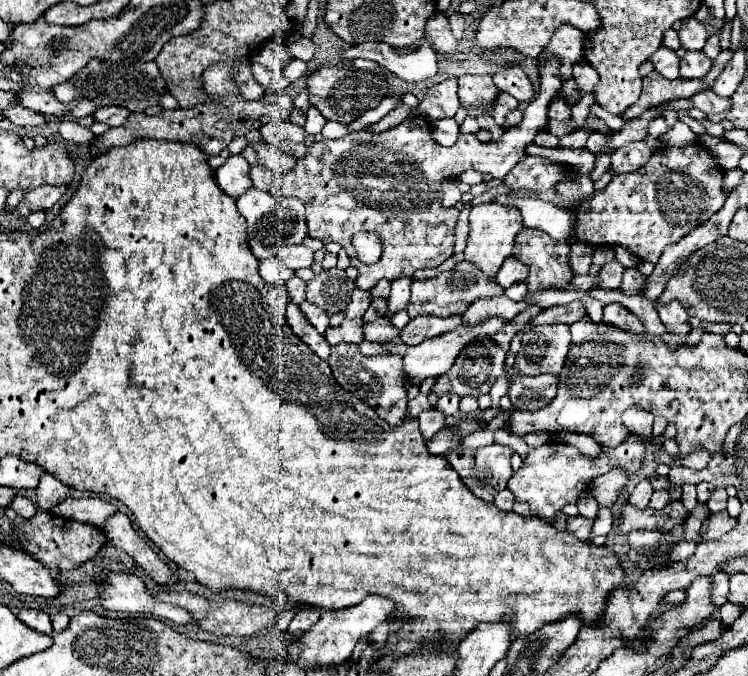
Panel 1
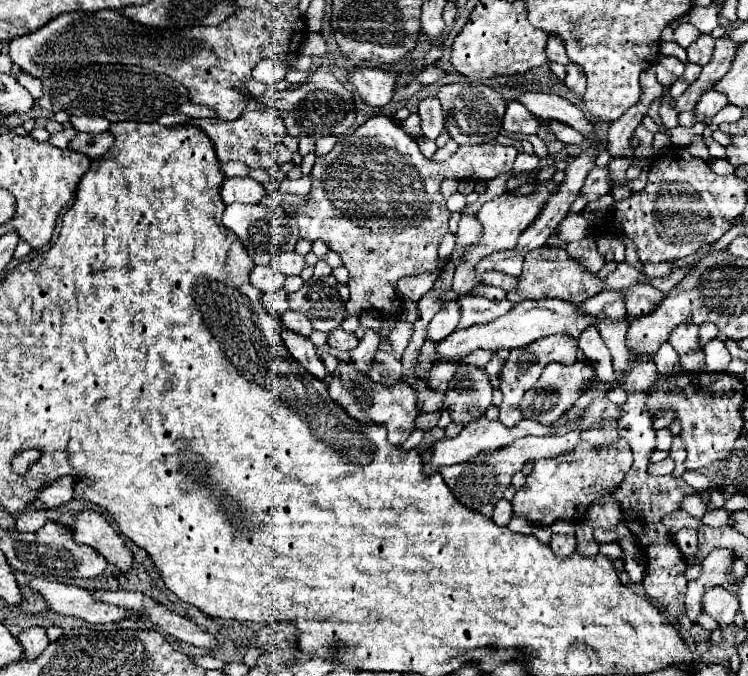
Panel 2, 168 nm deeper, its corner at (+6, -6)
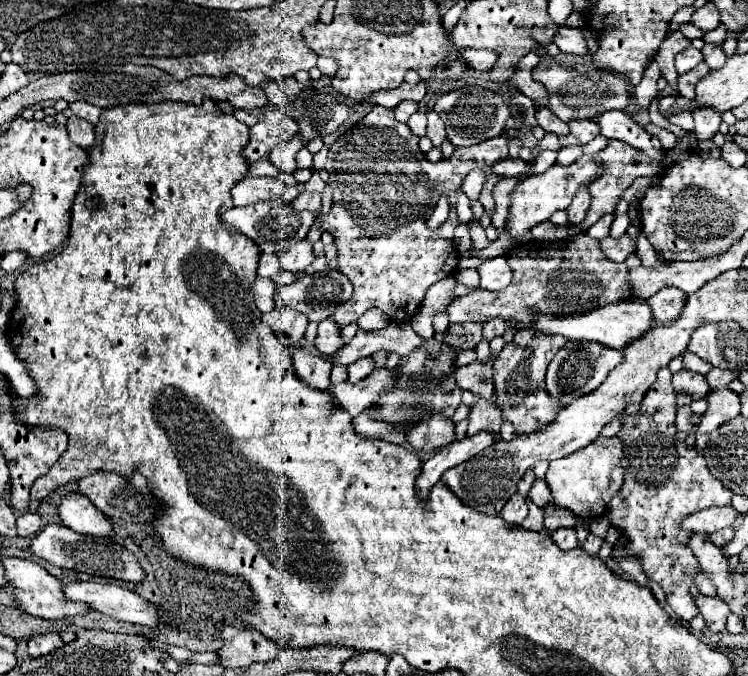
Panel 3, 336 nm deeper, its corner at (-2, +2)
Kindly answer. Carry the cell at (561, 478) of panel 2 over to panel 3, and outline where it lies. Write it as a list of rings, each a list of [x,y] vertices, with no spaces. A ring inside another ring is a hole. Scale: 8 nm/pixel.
[[[598,437],[592,445],[570,453],[562,459],[550,461],[546,483],[554,495],[558,507],[570,509],[580,519],[592,519],[604,515],[608,501],[620,491],[624,481],[624,469],[620,465],[622,445],[618,437]]]

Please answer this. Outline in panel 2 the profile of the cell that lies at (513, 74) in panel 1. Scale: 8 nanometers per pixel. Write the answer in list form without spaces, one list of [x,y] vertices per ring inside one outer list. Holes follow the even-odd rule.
[[[520,93],[518,99],[532,115],[540,117],[540,119],[558,119],[566,125],[570,125],[572,129],[580,131],[582,135],[594,135],[592,133],[592,123],[586,117],[586,113],[582,113],[574,103],[570,103],[568,99],[560,97],[560,95],[552,95],[552,93]]]

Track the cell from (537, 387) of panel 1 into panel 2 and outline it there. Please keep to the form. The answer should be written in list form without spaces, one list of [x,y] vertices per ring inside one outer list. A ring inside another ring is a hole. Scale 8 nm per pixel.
[[[586,357],[578,359],[572,365],[560,365],[560,363],[546,365],[538,383],[530,391],[526,391],[524,397],[522,397],[522,405],[520,405],[522,407],[522,417],[544,423],[544,425],[552,425],[578,399],[580,391],[584,391],[594,377],[596,377],[596,373],[592,369],[592,363]]]

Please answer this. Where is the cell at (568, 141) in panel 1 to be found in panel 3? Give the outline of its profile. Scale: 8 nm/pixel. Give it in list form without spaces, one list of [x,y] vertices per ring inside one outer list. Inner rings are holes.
[[[610,141],[608,147],[604,151],[598,153],[598,157],[604,161],[604,177],[600,177],[600,181],[594,181],[590,185],[590,211],[588,211],[588,217],[590,217],[590,225],[594,225],[602,215],[606,213],[612,213],[618,205],[618,201],[622,199],[622,193],[626,187],[632,185],[632,181],[636,177],[652,177],[654,173],[658,173],[662,169],[662,165],[652,165],[646,157],[646,153],[640,153],[640,149],[632,149],[630,145],[624,145],[622,141]]]

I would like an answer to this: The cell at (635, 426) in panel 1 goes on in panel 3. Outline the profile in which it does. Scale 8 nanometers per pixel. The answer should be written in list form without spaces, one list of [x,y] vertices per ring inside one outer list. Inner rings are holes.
[[[664,367],[658,373],[656,385],[646,393],[640,413],[624,417],[622,429],[618,431],[618,439],[624,445],[624,459],[622,459],[624,485],[618,493],[622,503],[618,503],[618,507],[608,507],[608,519],[612,527],[616,527],[628,539],[624,555],[638,557],[642,561],[644,573],[664,589],[666,601],[670,609],[674,611],[674,615],[682,621],[690,621],[698,613],[696,603],[690,595],[690,585],[694,583],[694,575],[700,571],[700,563],[696,561],[696,555],[692,553],[692,549],[686,547],[688,539],[694,533],[680,529],[680,523],[684,517],[698,513],[702,509],[708,509],[714,505],[730,505],[732,491],[724,489],[724,485],[720,485],[720,481],[716,481],[710,475],[708,467],[704,465],[704,457],[694,447],[690,449],[686,441],[680,441],[678,437],[674,437],[678,433],[674,419],[676,419],[676,391],[672,387],[672,373],[668,367]]]

